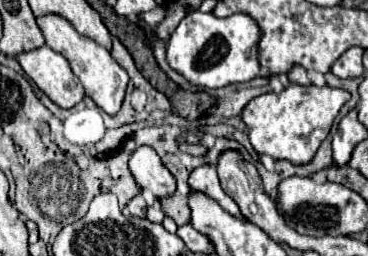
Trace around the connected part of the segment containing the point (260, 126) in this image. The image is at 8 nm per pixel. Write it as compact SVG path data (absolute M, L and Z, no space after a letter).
M288 85L282 93L264 93L254 97L242 111L242 121L248 127L250 143L258 153L268 153L272 159L288 159L294 165L308 163L320 143L328 137L340 107L350 99L350 93L334 87Z

